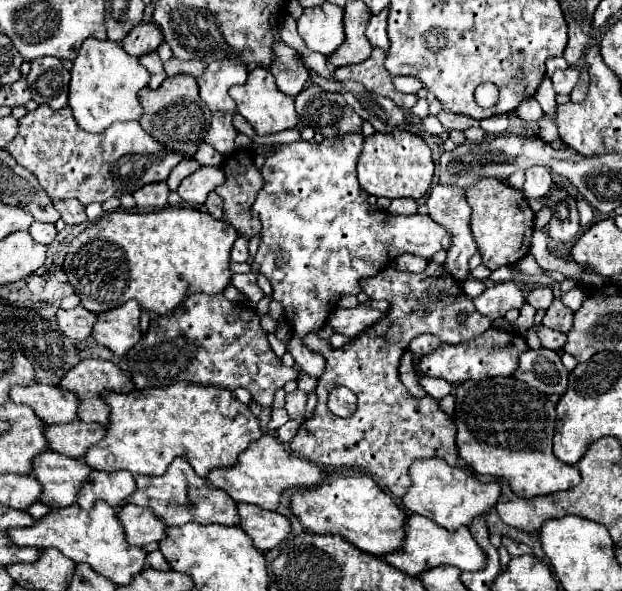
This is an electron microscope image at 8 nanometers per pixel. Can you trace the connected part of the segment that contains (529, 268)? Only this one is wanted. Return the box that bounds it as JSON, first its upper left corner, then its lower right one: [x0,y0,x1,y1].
[514,256,542,274]

